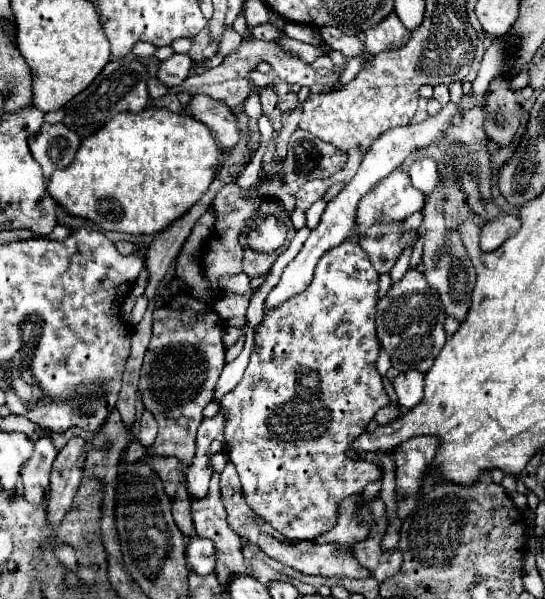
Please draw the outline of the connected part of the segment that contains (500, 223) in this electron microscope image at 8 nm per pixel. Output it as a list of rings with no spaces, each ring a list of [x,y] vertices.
[[[500,213],[500,215],[496,215],[480,231],[480,249],[482,251],[498,249],[518,229],[520,229],[520,217],[516,213]]]

